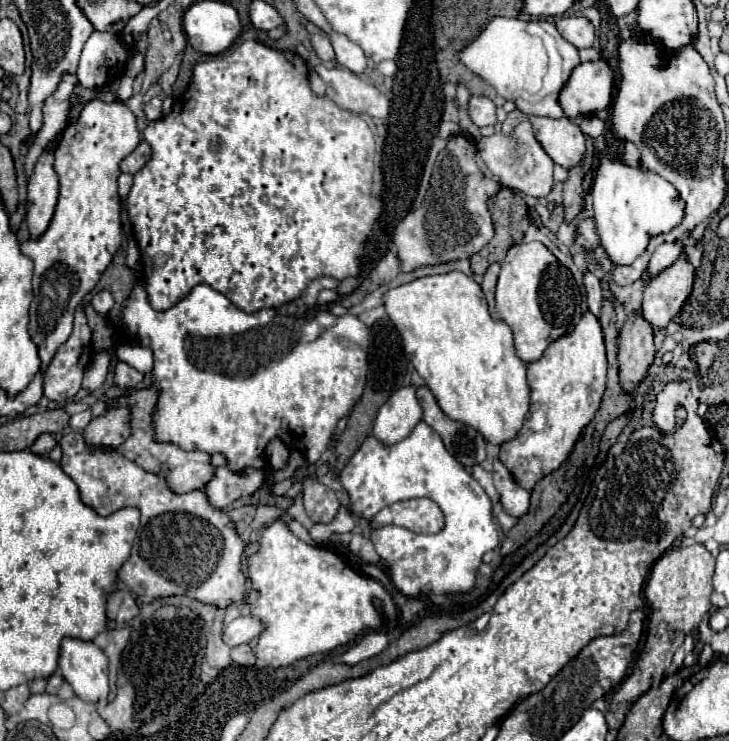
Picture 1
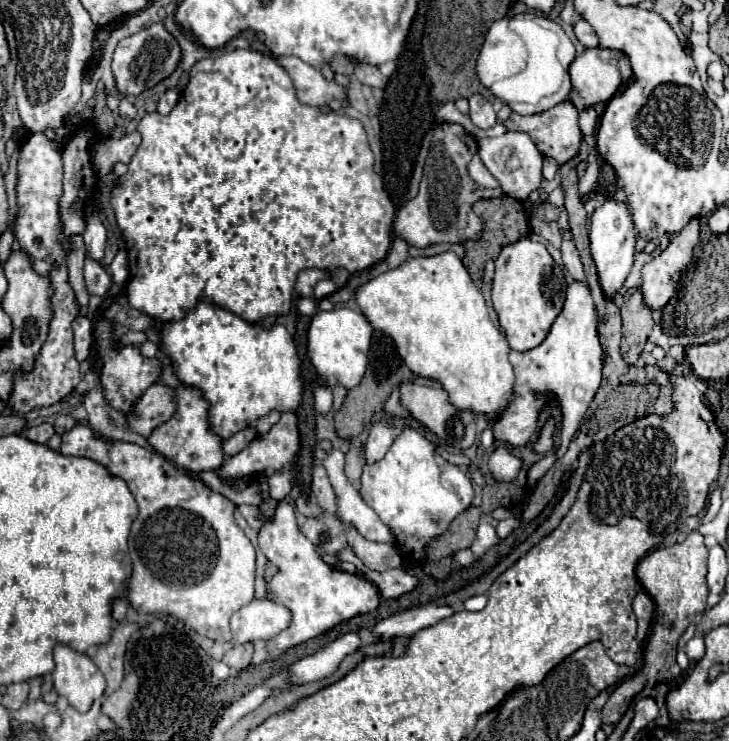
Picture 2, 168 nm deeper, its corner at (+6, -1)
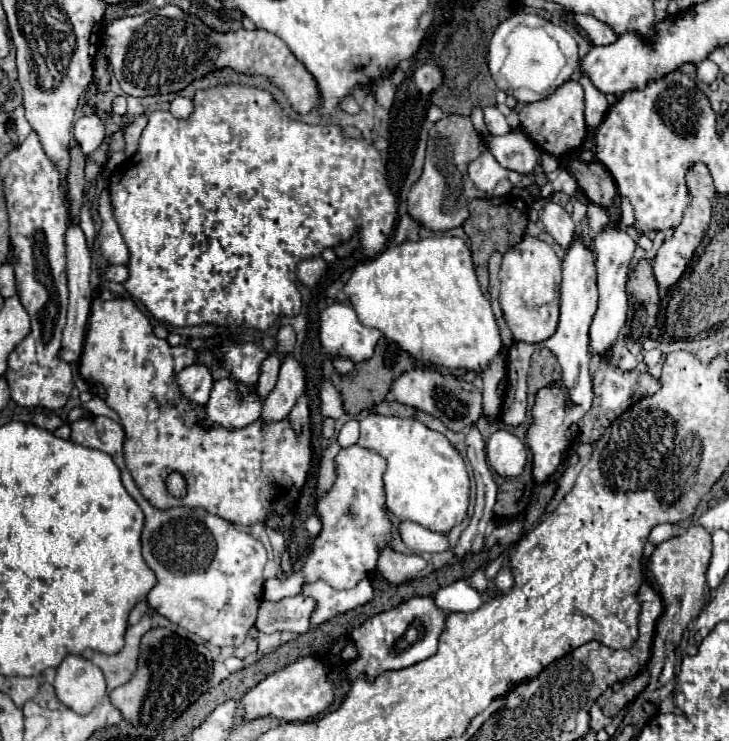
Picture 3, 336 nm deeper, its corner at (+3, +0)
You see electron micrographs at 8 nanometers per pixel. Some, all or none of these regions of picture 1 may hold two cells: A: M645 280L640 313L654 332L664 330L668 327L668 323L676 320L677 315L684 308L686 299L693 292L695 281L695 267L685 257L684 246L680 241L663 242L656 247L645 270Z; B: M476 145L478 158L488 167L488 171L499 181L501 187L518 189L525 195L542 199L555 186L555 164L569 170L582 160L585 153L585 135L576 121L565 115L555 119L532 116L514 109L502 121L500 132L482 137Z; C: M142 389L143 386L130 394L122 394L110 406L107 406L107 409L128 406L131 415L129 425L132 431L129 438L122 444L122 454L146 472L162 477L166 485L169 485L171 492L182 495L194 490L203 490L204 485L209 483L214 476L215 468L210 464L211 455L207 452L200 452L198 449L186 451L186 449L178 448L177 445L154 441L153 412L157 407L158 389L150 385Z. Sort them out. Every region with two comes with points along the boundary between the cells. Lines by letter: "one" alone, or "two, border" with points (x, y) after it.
A: two, border (683, 254), (664, 269), (646, 282)
B: two, border (500, 132), (509, 132), (522, 120), (527, 120), (533, 135), (554, 164)
C: one

